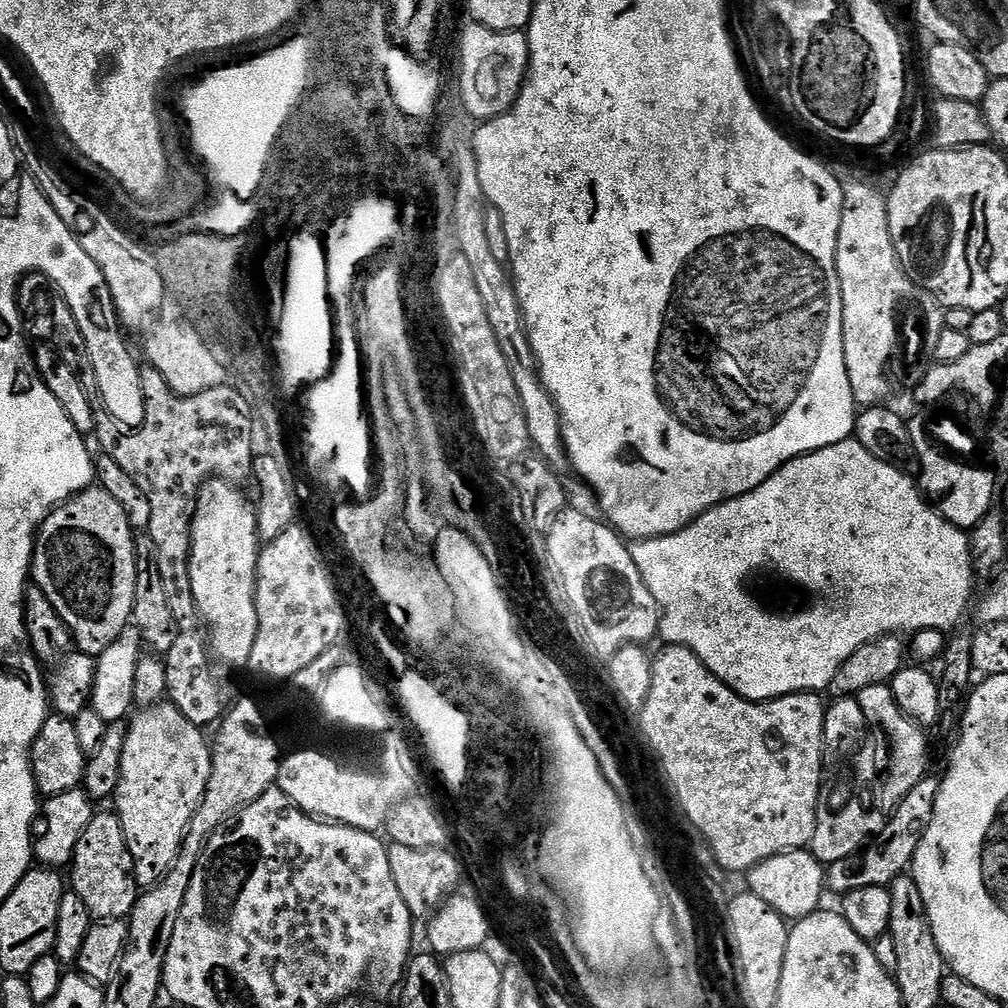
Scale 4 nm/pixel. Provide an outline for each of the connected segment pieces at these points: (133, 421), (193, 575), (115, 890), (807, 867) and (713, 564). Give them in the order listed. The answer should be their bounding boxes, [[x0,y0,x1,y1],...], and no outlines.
[[72,312,145,430],[188,478,262,669],[70,811,138,921],[746,850,826,922],[631,438,974,702]]

